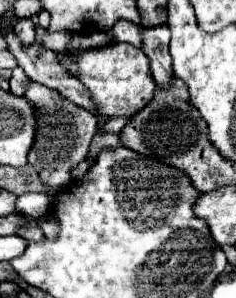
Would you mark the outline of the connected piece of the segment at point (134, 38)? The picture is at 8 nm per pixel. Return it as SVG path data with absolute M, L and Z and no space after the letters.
M118 21L110 31L106 31L108 37L112 37L118 43L130 43L134 47L142 47L142 33L140 27L130 21Z

